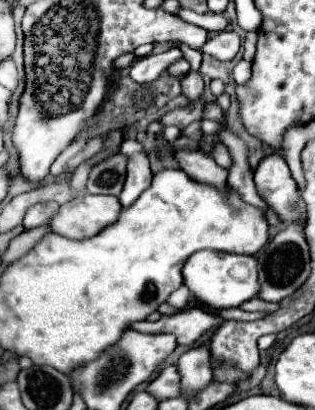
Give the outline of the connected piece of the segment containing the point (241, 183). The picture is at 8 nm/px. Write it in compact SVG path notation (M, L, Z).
M222 129L218 135L220 135L222 143L230 149L232 161L234 161L232 167L230 167L230 175L228 175L228 187L234 189L244 203L266 211L268 205L258 195L258 191L254 187L254 181L252 181L252 169L250 169L248 159L246 159L246 145L234 133L230 133L228 129Z

